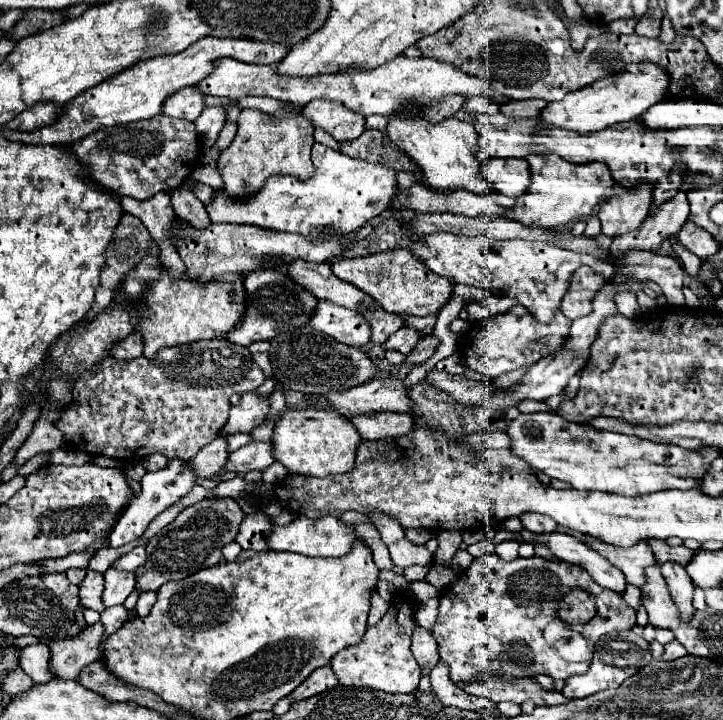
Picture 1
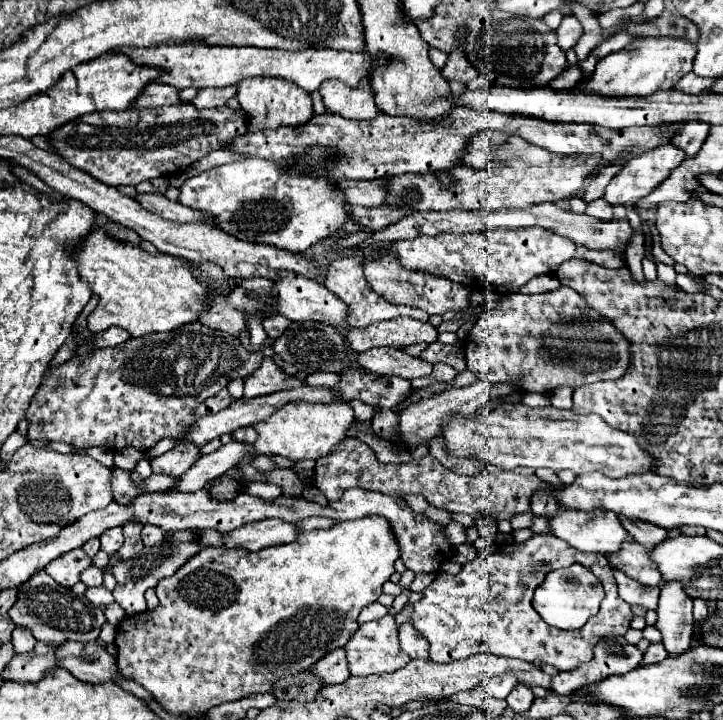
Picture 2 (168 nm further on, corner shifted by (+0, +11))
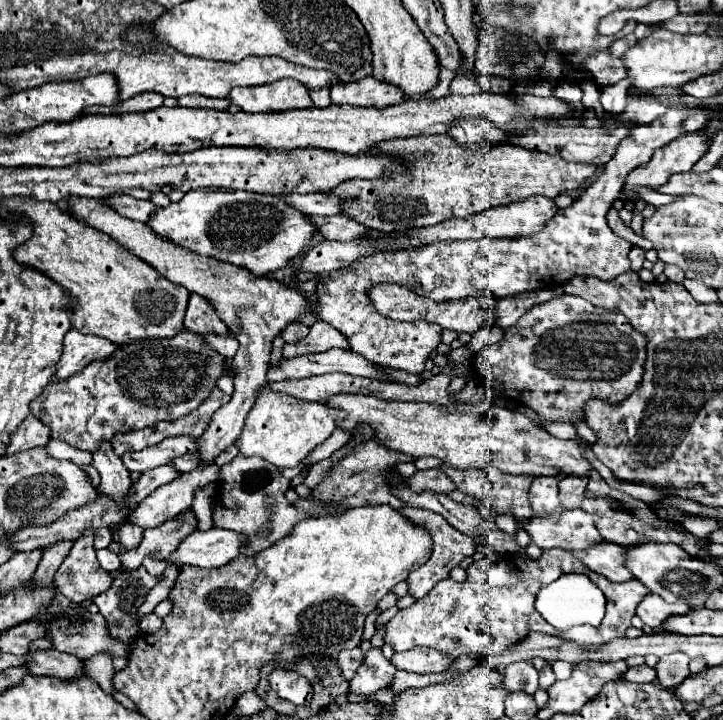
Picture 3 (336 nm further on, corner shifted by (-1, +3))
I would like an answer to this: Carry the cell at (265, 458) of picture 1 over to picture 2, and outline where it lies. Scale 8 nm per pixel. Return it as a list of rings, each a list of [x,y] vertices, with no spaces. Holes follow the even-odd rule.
[[[236,441],[226,443],[220,449],[216,449],[214,453],[202,455],[192,465],[192,469],[188,469],[188,473],[184,473],[184,475],[180,475],[180,479],[176,479],[176,485],[170,487],[170,489],[182,491],[182,493],[202,489],[210,479],[222,477],[228,469],[236,467],[236,463],[252,451],[254,451],[254,445],[236,443]]]

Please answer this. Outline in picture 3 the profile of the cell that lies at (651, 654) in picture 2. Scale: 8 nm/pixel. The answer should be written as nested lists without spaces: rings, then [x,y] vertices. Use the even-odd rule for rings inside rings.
[[[639,665],[639,667],[631,667],[625,673],[625,679],[627,681],[635,681],[635,683],[651,683],[651,681],[657,679],[657,673],[649,665]]]

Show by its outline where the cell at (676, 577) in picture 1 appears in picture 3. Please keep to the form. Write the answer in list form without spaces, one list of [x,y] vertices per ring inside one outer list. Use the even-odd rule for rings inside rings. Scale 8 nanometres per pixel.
[[[671,653],[659,659],[657,663],[657,679],[663,687],[675,687],[689,675],[689,657],[685,653]]]

